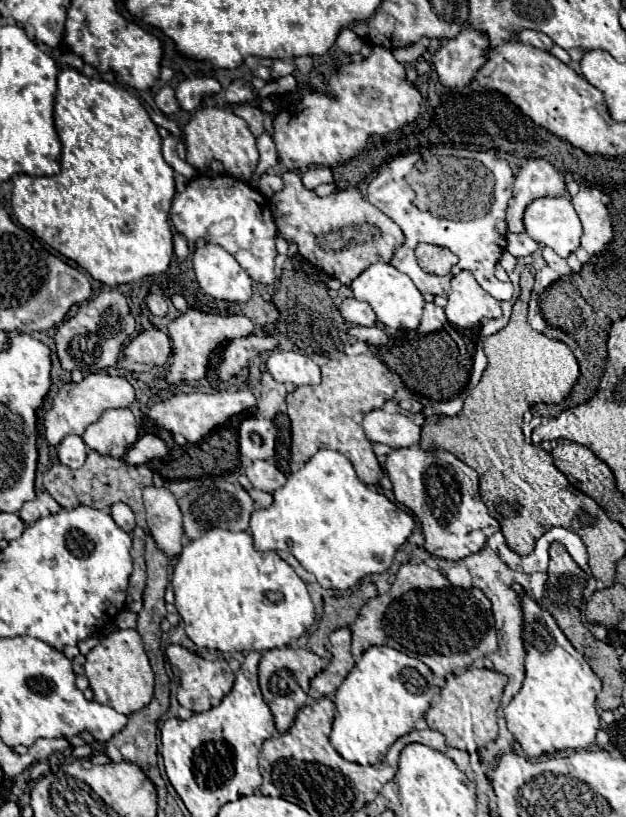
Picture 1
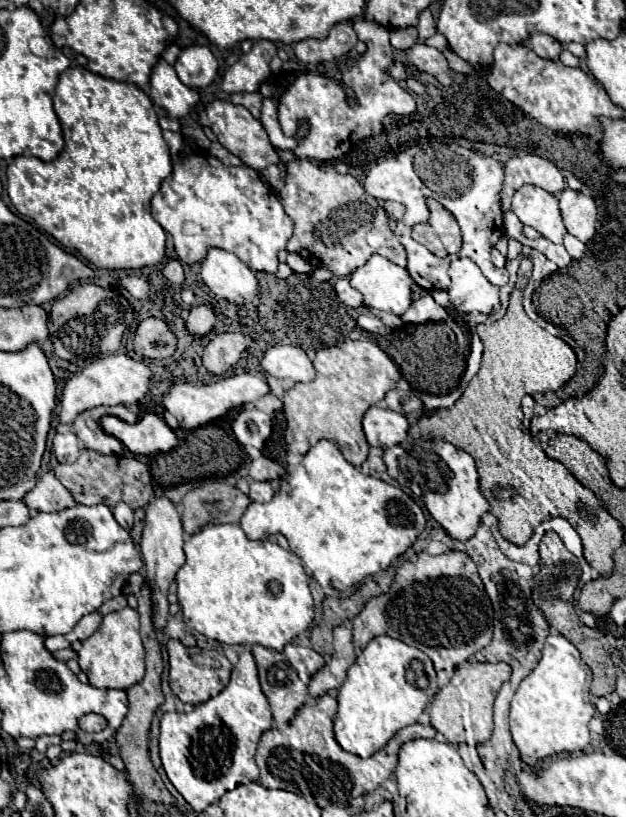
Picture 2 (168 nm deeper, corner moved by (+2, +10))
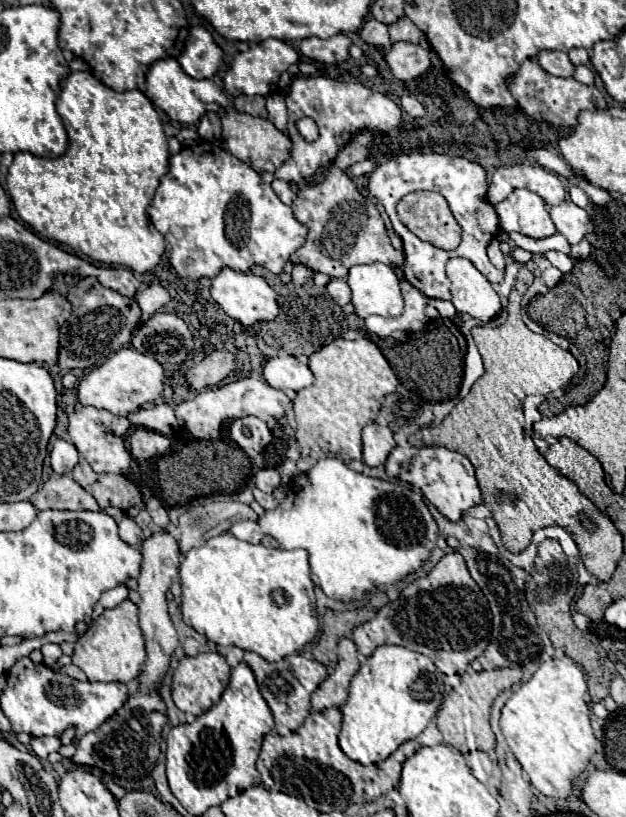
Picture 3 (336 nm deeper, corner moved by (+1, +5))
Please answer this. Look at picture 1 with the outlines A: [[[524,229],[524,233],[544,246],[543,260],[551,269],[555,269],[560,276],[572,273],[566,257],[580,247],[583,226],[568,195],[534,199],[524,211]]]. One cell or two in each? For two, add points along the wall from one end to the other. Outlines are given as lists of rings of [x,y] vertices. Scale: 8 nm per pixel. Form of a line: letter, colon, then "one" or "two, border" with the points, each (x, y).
A: two, border (544, 246), (550, 246), (560, 256), (565, 258)

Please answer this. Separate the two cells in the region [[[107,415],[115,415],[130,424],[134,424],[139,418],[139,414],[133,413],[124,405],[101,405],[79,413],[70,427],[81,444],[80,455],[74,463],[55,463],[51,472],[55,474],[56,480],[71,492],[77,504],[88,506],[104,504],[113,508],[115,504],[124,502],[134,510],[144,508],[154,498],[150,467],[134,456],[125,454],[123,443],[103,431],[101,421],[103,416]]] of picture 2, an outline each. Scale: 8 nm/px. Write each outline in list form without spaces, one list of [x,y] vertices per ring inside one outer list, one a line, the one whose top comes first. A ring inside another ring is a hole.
[[[101,405],[79,413],[79,416],[76,417],[75,422],[70,427],[77,435],[81,447],[97,451],[102,455],[125,454],[123,443],[112,437],[112,435],[105,433],[101,427],[102,418],[107,415],[115,415],[115,417],[119,417],[125,423],[130,424],[134,424],[139,418],[139,414],[133,413],[128,406]]]
[[[84,447],[74,463],[55,463],[51,470],[68,491],[73,495],[77,504],[93,506],[108,505],[124,502],[131,509],[144,508],[154,498],[153,480],[150,467],[129,454],[102,455]]]

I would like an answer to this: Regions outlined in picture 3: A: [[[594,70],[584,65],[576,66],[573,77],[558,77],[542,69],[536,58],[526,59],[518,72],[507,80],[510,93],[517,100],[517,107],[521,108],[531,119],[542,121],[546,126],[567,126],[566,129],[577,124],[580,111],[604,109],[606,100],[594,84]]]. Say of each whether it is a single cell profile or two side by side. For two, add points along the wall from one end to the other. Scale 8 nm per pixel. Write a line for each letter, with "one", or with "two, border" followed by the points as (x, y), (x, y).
A: two, border (573, 77), (586, 85), (594, 87)

